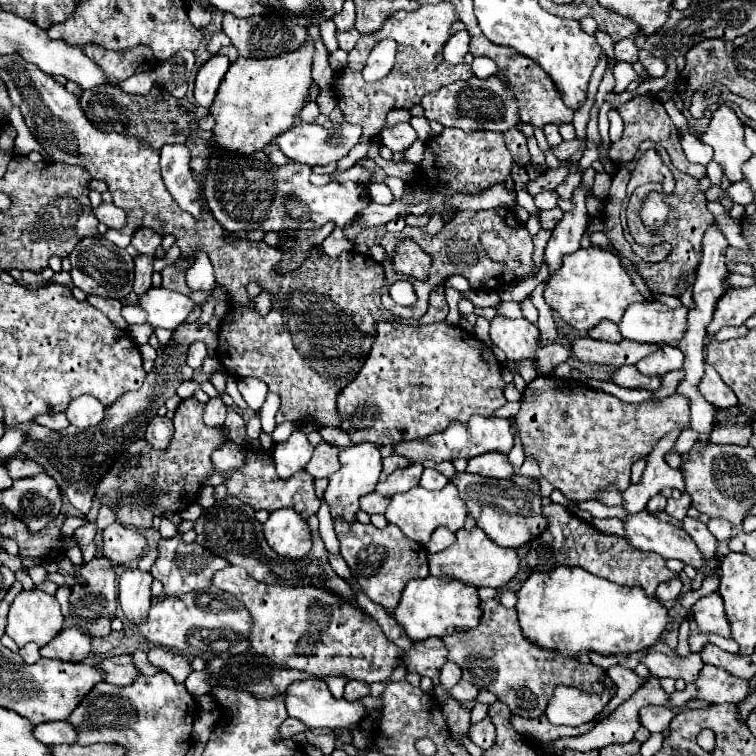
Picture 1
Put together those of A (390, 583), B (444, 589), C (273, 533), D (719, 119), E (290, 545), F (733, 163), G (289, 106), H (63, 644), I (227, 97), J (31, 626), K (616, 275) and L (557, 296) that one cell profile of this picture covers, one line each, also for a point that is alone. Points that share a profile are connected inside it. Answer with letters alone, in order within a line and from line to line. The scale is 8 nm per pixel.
A
B
C E
D F
G I
H
J
K L

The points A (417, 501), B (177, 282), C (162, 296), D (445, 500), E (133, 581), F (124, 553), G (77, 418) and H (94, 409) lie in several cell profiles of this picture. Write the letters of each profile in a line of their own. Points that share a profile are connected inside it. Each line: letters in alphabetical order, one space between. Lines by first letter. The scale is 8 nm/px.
A D
B
C
E
F
G H

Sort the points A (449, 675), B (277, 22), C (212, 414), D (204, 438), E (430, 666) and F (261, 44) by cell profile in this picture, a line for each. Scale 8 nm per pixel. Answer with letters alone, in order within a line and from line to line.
A
B F
C
D
E

